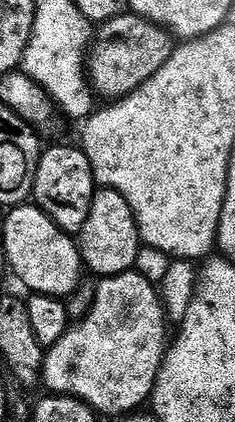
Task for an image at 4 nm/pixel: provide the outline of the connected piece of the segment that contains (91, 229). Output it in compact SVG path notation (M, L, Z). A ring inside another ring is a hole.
M111 189L97 190L86 225L78 233L78 246L83 266L87 270L89 267L96 277L124 274L137 266L136 258L142 252L140 229L136 226L136 214L122 193Z

